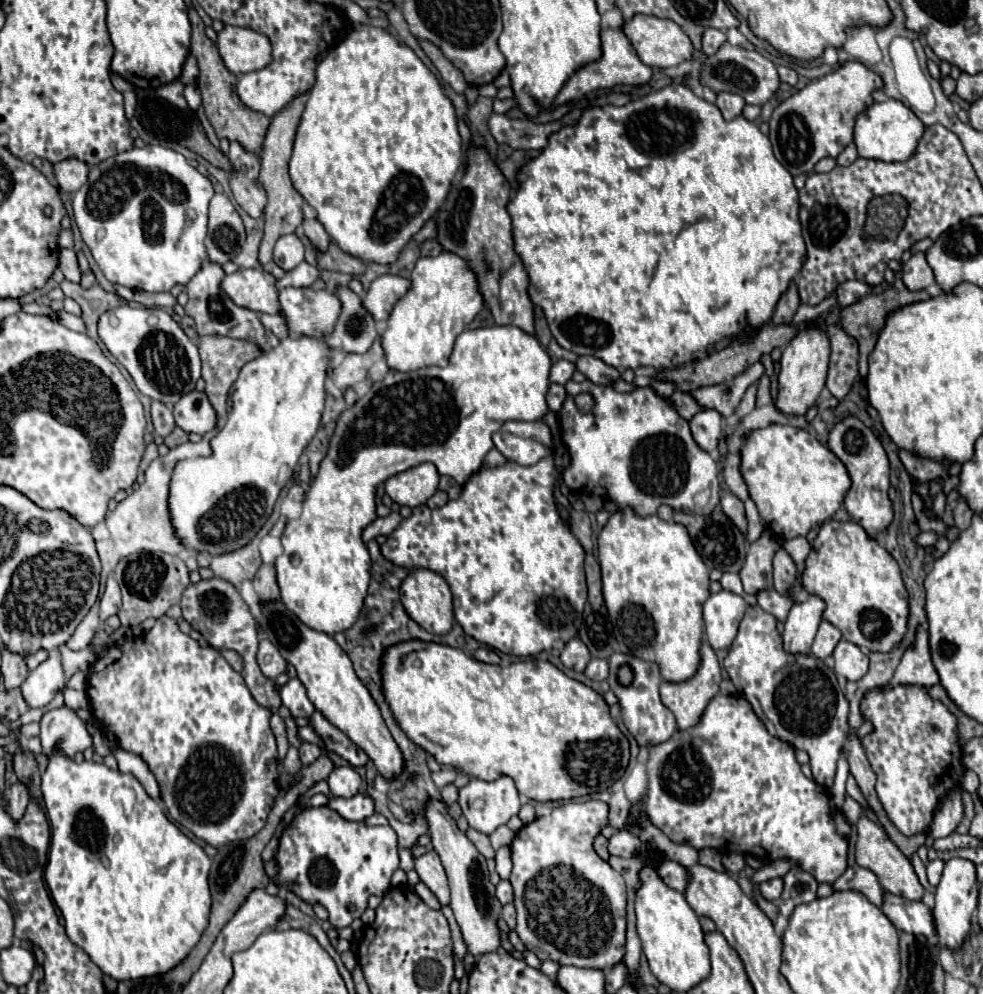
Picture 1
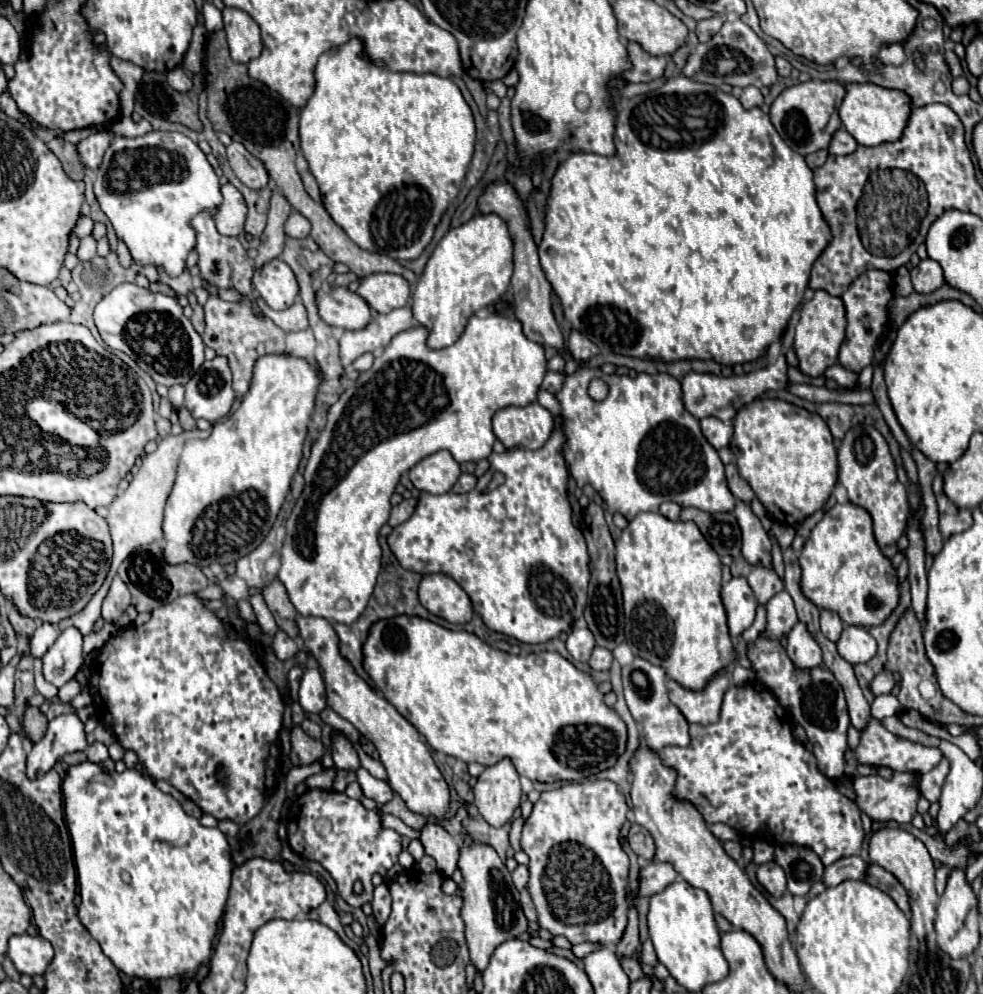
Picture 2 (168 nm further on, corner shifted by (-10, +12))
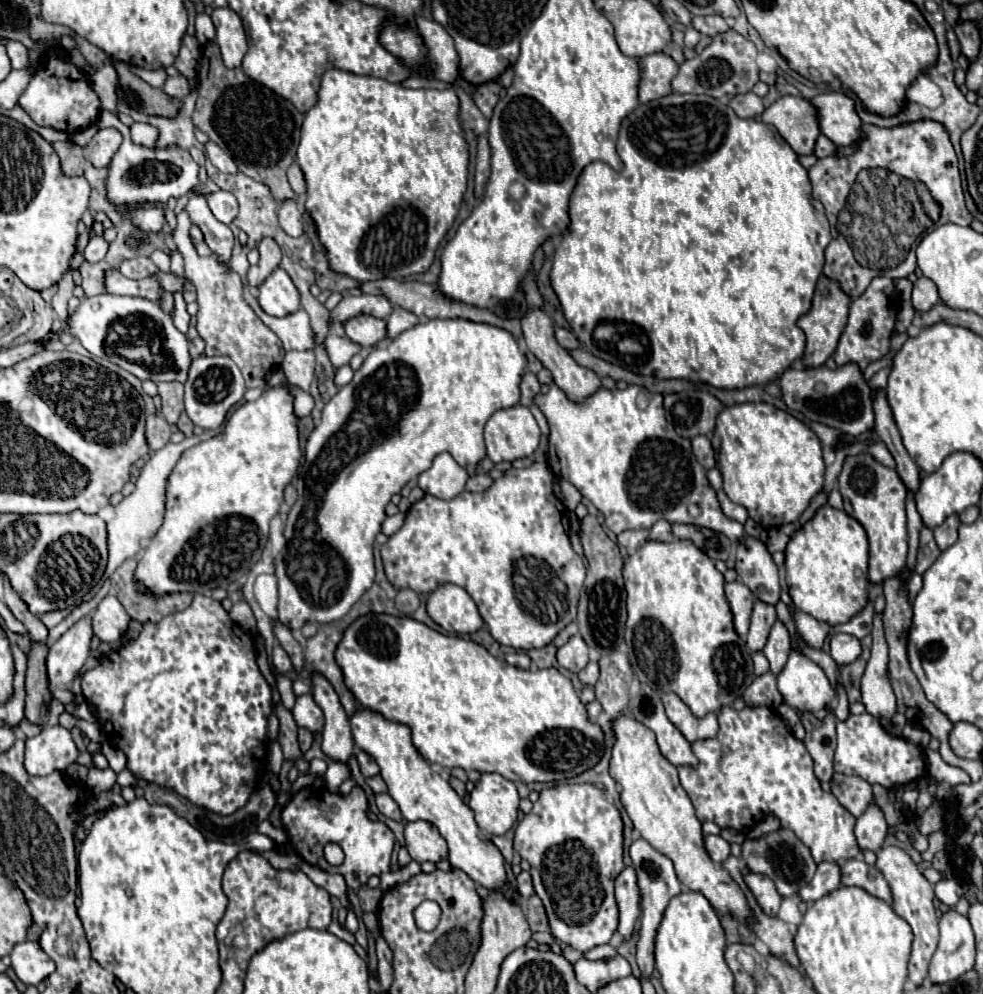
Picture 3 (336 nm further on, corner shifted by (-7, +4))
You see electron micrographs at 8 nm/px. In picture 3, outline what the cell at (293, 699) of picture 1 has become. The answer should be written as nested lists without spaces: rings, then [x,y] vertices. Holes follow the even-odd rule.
[[[299,695],[297,703],[293,707],[293,717],[299,727],[307,727],[309,731],[321,731],[323,729],[323,711],[315,703],[313,695]]]

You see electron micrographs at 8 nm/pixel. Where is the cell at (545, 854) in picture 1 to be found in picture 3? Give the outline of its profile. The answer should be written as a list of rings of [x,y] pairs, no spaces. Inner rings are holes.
[[[565,783],[543,789],[531,813],[517,825],[513,849],[531,865],[535,893],[545,905],[551,933],[559,943],[585,953],[611,941],[619,923],[613,883],[625,869],[623,821],[599,787]]]

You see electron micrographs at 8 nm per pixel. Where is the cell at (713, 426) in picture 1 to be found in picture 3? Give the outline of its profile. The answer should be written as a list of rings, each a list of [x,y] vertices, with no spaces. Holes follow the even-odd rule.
[[[697,435],[693,441],[693,451],[697,455],[697,459],[703,463],[705,469],[715,467],[715,449],[711,445],[711,439],[707,435]]]

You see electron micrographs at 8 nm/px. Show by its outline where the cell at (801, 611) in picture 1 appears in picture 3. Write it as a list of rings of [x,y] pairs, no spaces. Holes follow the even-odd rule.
[[[799,651],[789,653],[785,667],[777,675],[777,687],[787,705],[797,711],[811,711],[819,719],[823,719],[825,707],[835,697],[823,669]]]

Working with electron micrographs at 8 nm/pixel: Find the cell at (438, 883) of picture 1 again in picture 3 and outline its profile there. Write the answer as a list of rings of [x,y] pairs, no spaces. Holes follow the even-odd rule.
[[[413,821],[405,825],[405,841],[407,851],[417,863],[425,861],[445,861],[449,855],[445,839],[435,831],[435,827],[427,821]]]

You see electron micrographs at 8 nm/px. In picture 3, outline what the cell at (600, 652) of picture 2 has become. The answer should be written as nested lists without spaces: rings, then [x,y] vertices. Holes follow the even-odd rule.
[[[589,661],[587,667],[585,667],[583,671],[579,671],[579,679],[581,679],[583,683],[587,683],[587,685],[593,687],[593,685],[597,683],[597,679],[599,679],[599,663]]]

